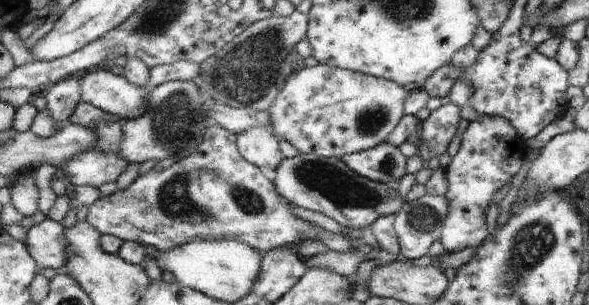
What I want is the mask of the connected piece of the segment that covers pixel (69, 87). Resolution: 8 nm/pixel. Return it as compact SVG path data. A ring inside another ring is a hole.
M72 76L55 83L44 95L47 100L48 111L53 120L59 123L63 129L69 123L76 106L81 102L82 79L80 76Z

